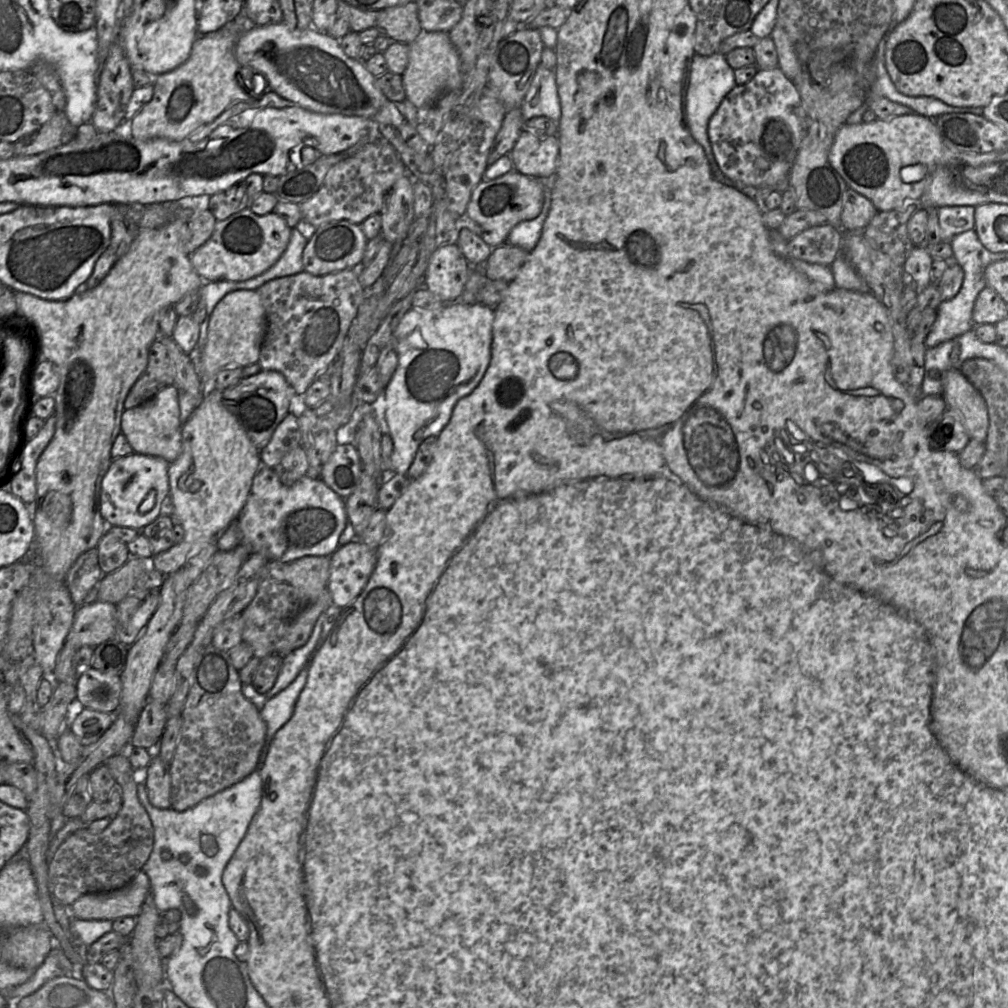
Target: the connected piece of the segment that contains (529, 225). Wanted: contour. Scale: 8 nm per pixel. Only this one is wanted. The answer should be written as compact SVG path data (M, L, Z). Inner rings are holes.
M542 181L544 186L544 202L540 214L532 219L518 223L510 231L506 242L510 245L520 247L529 253L536 246L542 232L543 224L551 206L551 184Z

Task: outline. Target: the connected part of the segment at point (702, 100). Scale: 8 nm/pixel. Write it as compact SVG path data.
M715 53L710 56L701 56L699 54L694 54L688 74L688 83L686 86L686 92L685 92L685 116L686 116L686 122L688 125L688 128L691 132L691 135L693 138L703 147L704 152L706 154L706 157L709 161L709 164L711 166L711 170L713 172L713 175L720 180L721 182L725 182L728 184L733 185L734 187L740 189L742 192L747 194L748 196L754 197L756 200L760 200L762 196L765 194L764 190L759 190L754 187L746 187L741 184L733 184L727 181L727 179L723 176L721 171L719 170L717 163L715 161L711 143L708 138L708 123L713 114L718 109L719 105L721 104L724 97L736 86L735 79L734 79L734 69L731 68L731 66L728 64L725 55Z

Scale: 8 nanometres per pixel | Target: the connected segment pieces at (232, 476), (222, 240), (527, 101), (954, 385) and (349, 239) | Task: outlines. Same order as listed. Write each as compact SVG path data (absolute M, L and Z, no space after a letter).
M212 380L204 381L208 383L207 392L202 402L183 423L182 452L168 469L171 515L175 522L183 525L185 536L182 542L154 555L150 560L151 567L165 577L181 569L191 557L215 541L232 522L237 522L248 499L253 478L262 466L260 451L251 442L239 420L221 402L221 392L224 389L213 386Z
M250 208L217 221L211 237L194 253L190 261L204 282L245 281L274 265L288 246L291 229L276 213L257 215Z
M541 63L538 65L520 108L524 123L542 116L558 125L561 107L554 70L547 69Z
M950 369L943 374L942 396L947 409L957 411L961 416L970 439L985 442L989 426L988 411L985 400L980 392L968 381L960 369Z
M348 220L325 223L307 241L302 254L303 270L317 276L349 268L359 270L367 242L368 239L358 224Z

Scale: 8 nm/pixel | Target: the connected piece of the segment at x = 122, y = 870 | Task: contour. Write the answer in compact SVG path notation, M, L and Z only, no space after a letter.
M127 752L108 758L104 764L122 792L119 813L100 833L93 834L88 828L84 828L68 836L49 861L48 878L51 889L59 902L67 908L82 895L111 892L128 885L142 870L153 850L152 822L139 801L137 785L140 777L131 766Z

